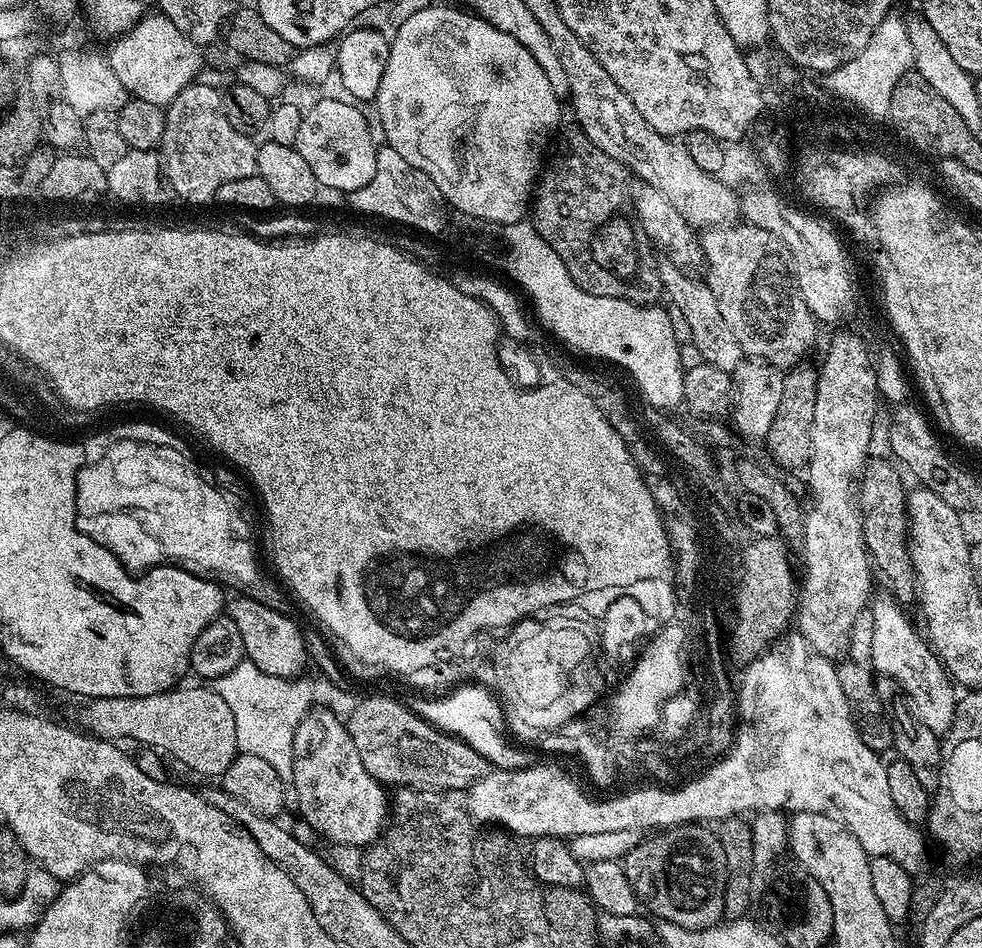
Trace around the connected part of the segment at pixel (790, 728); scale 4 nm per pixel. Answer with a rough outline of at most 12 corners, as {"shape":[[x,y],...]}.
{"shape":[[781,635],[743,669],[727,755],[595,800],[489,770],[468,815],[517,837],[828,812],[916,874],[925,833],[837,665]]}

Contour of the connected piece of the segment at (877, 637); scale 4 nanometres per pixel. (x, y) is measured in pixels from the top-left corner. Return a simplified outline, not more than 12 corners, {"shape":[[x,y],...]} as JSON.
{"shape":[[891,595],[870,604],[873,669],[920,727],[954,721],[952,677]]}

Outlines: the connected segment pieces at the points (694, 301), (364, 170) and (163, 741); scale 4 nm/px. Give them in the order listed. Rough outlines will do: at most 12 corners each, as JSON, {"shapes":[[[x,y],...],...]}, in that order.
{"shapes":[[[660,264],[660,287],[704,363],[739,369],[740,343],[707,282]],[[355,103],[268,114],[266,136],[296,147],[342,193],[374,178],[377,145]],[[211,687],[89,699],[79,727],[161,748],[204,776],[238,754]]]}

